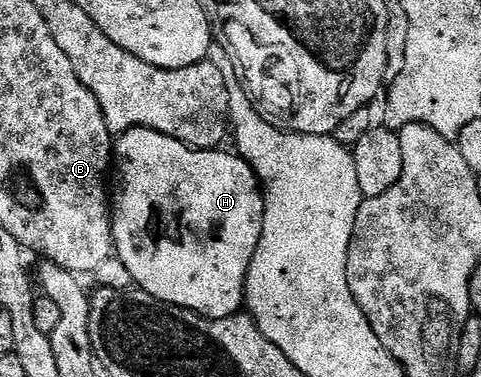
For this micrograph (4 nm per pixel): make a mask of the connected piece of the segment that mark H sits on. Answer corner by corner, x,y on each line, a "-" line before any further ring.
137,127
118,134
113,145
113,169
119,172
119,190
114,190
111,206
111,239
114,256
125,263
132,282
144,289
153,299
176,305
199,313
209,319
225,319
240,312
245,305
247,288
247,272
249,263
253,263
253,251
257,251
257,243
261,243
261,227
265,223
265,203
259,179
251,169
251,164
234,152
223,153
219,149
190,149
185,143
173,139
169,135
161,135
152,129

